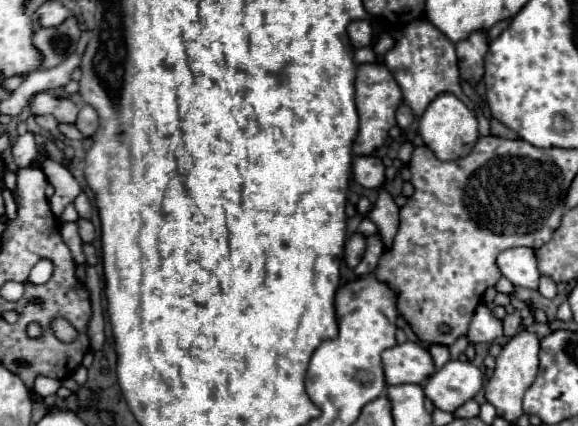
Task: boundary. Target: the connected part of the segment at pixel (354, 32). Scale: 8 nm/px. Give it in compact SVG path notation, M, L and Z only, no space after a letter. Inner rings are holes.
M369 19L351 21L349 27L347 27L347 33L349 33L351 45L353 45L355 49L359 49L359 47L369 47L371 41L373 41L373 29L371 29Z

